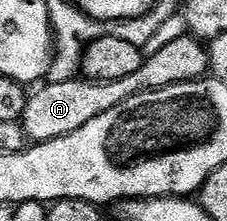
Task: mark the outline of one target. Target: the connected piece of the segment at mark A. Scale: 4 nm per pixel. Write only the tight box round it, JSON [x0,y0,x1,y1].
[19,35,211,144]

